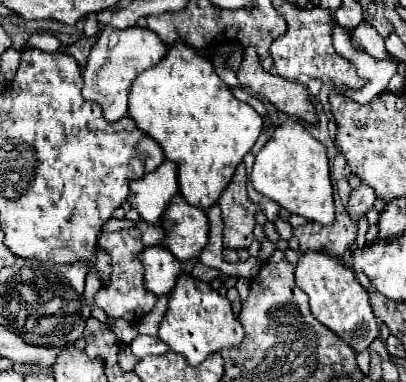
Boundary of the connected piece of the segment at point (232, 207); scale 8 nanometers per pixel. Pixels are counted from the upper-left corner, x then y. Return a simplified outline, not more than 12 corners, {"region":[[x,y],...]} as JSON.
{"region":[[239,163],[219,197],[223,245],[249,247],[257,207],[249,201],[247,169]]}

